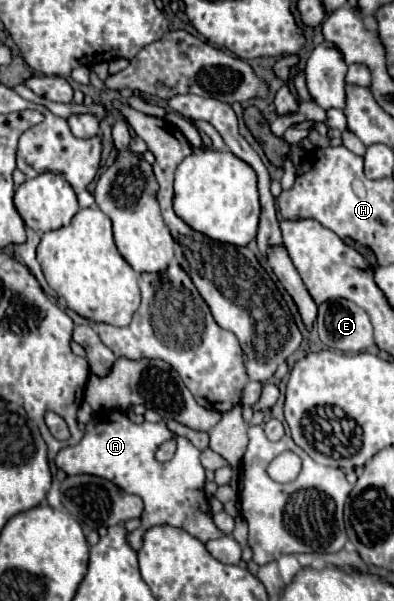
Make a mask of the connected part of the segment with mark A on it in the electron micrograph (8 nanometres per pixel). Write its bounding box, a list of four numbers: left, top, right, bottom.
[56,413,226,551]

